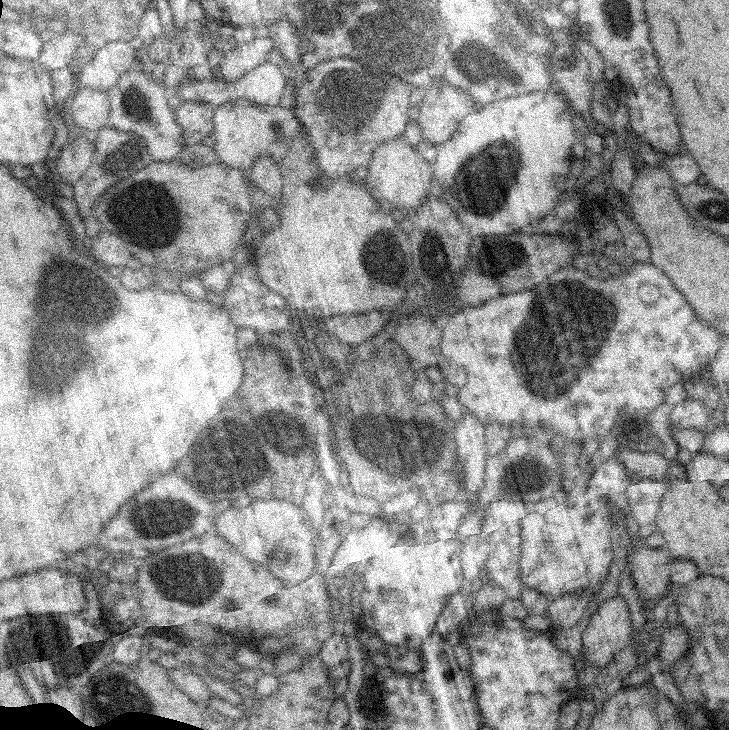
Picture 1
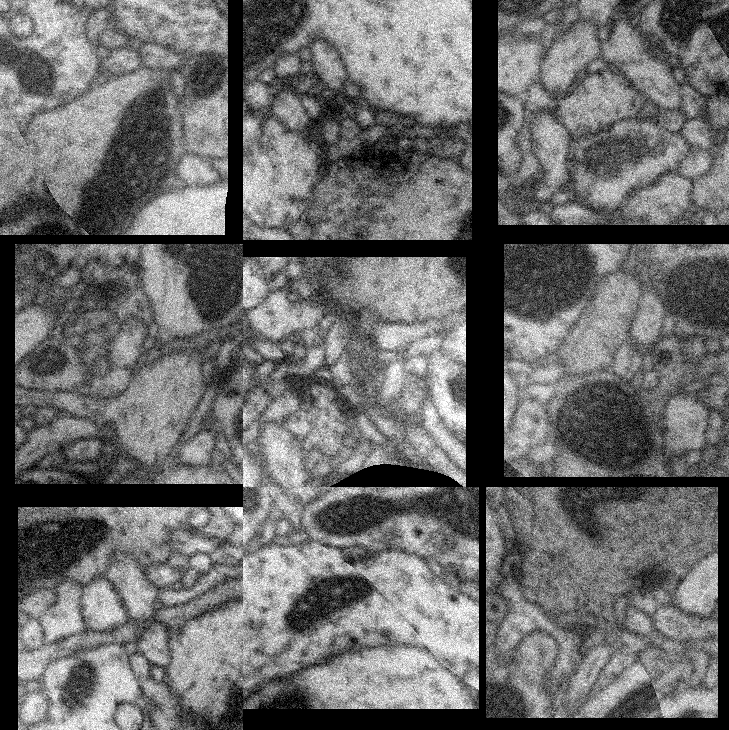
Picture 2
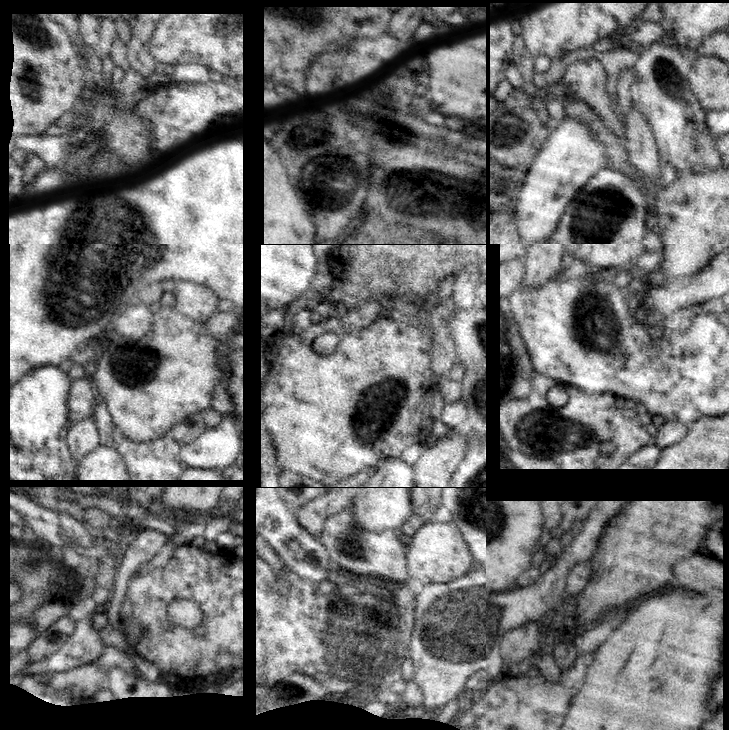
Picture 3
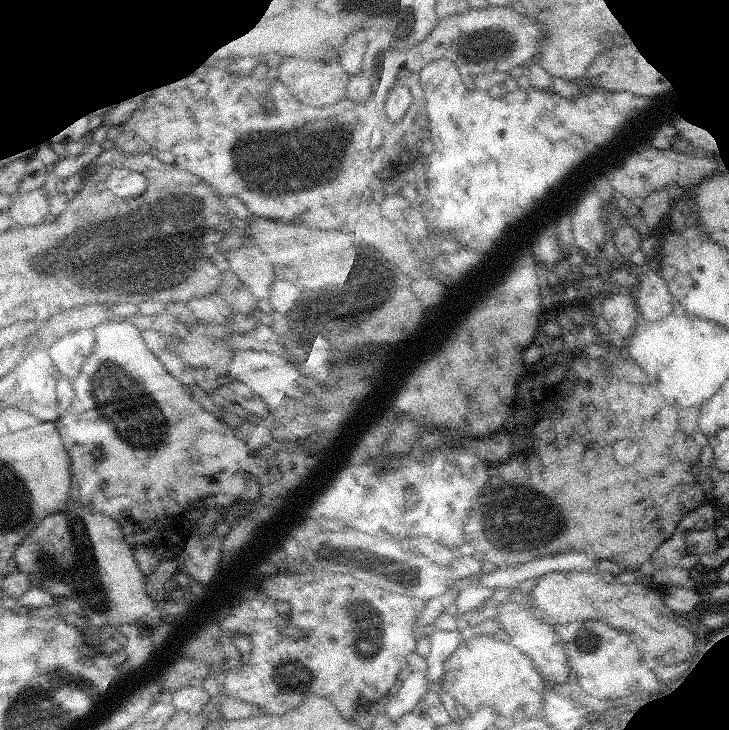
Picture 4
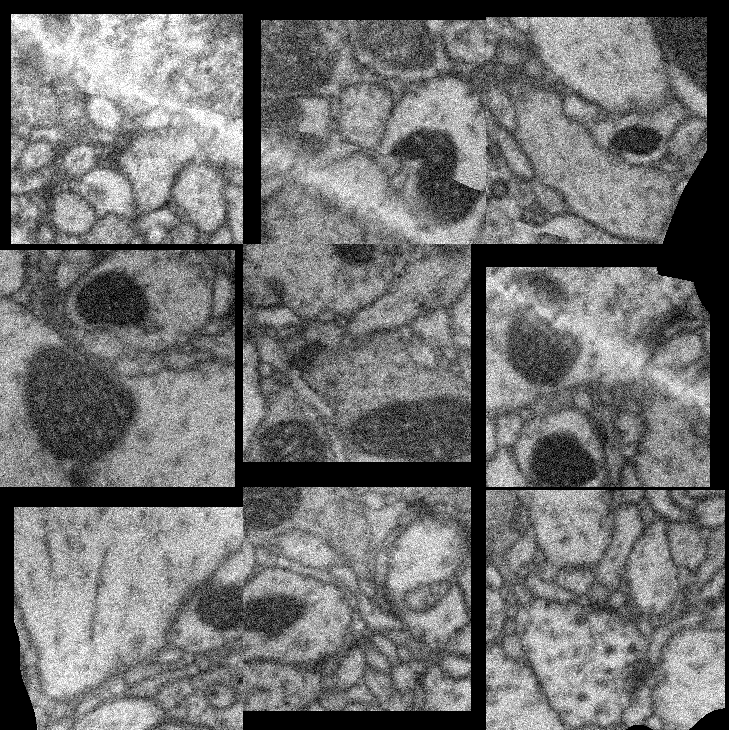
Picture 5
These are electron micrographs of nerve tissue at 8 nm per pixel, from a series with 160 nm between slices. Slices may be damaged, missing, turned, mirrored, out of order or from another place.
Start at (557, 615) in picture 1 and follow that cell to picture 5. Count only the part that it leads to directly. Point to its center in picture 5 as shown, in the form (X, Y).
(628, 526)

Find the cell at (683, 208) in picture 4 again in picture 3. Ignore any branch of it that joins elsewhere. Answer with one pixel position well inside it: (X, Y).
(26, 437)

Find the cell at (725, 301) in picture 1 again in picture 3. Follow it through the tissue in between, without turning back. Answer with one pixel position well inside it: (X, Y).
(669, 517)

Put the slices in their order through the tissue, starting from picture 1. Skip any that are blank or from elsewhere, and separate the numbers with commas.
1, 5, 3, 2, 4

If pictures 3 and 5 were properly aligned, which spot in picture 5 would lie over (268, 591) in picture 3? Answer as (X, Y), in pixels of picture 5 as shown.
(190, 64)

